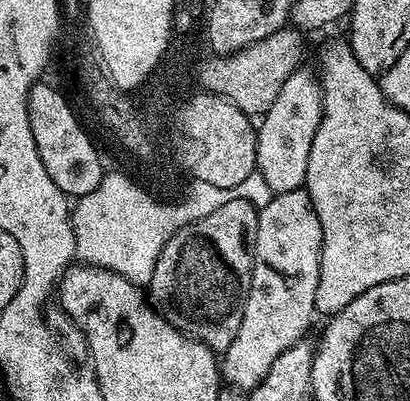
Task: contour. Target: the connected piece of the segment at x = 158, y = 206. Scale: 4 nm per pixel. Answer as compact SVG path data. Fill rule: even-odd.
M106 171L101 177L99 186L95 186L95 190L91 190L91 194L76 197L71 208L71 219L77 247L76 259L80 263L95 268L111 270L138 286L149 285L151 274L155 274L155 262L159 258L163 246L167 246L167 242L180 228L194 224L199 218L207 218L207 214L211 214L211 210L219 210L219 206L232 200L249 200L260 210L263 206L267 206L275 195L259 171L253 172L251 178L247 178L247 182L243 182L237 188L220 188L211 186L211 182L194 179L189 193L178 204L164 204L163 201L156 200L151 193L144 192L136 182L138 183L132 175L126 174L124 171Z

